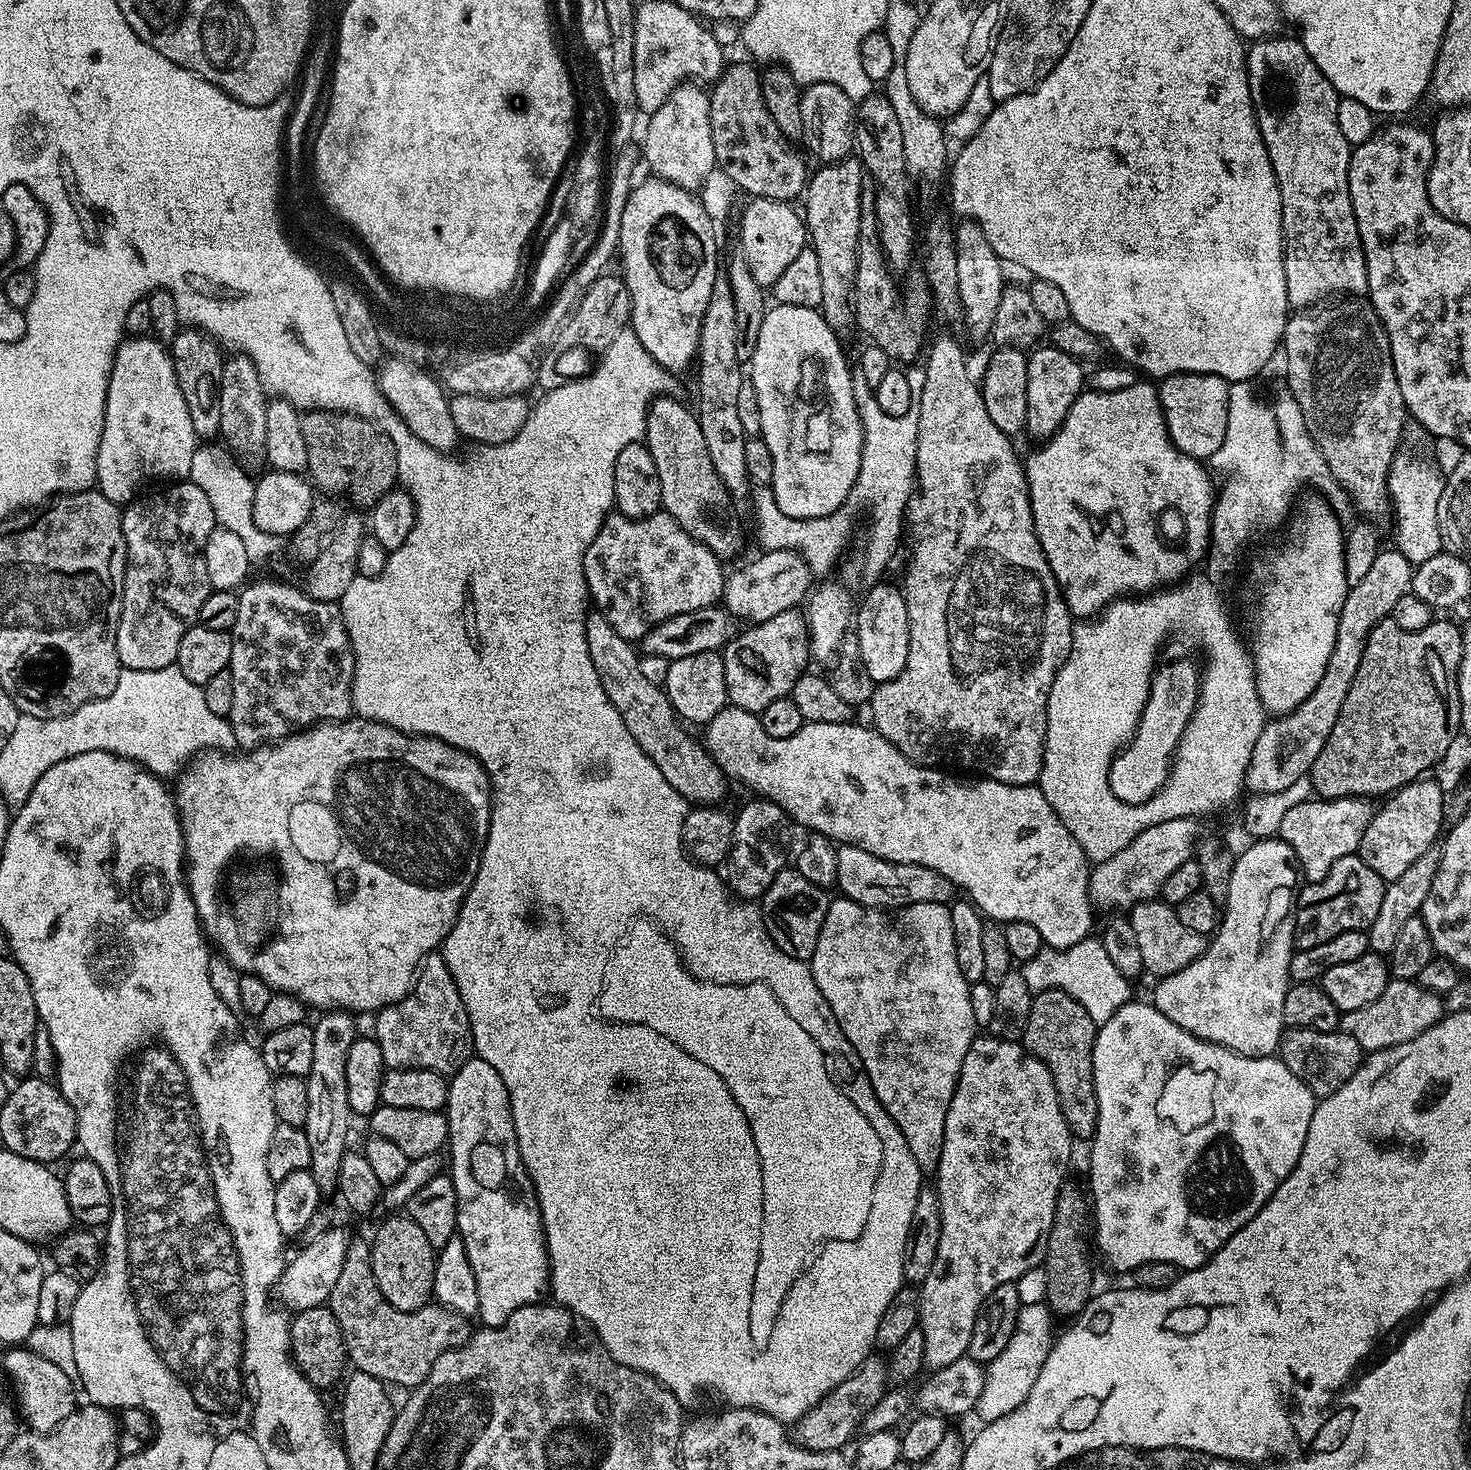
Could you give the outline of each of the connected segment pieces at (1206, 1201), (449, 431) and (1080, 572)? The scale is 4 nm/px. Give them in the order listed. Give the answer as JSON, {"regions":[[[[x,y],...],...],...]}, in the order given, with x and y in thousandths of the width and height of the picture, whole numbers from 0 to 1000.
{"regions":[[[[773,679],[768,680],[753,695],[746,699],[744,712],[742,712],[742,733],[744,733],[744,744],[746,750],[746,758],[745,759],[745,768],[741,774],[742,782],[740,784],[740,807],[738,805],[738,808],[741,812],[741,822],[744,825],[744,835],[745,833],[745,846],[748,848],[748,852],[751,854],[751,859],[757,865],[767,865],[767,867],[772,866],[772,863],[779,859],[795,859],[800,864],[810,864],[811,863],[816,863],[818,860],[820,860],[822,856],[838,840],[842,837],[844,837],[844,834],[847,834],[847,831],[850,831],[852,829],[852,826],[855,826],[855,823],[858,823],[858,820],[861,820],[861,818],[866,812],[866,810],[869,810],[869,807],[872,807],[872,804],[876,801],[877,796],[880,796],[880,793],[882,793],[882,788],[885,788],[885,780],[888,780],[888,771],[891,771],[891,761],[893,761],[893,755],[896,750],[895,744],[891,743],[888,739],[888,736],[885,736],[885,733],[882,733],[882,731],[878,729],[872,721],[868,720],[867,718],[845,718],[841,716],[837,716],[835,713],[820,709],[817,706],[814,706],[812,703],[804,701],[804,698],[801,698],[801,695],[795,695],[795,693],[793,693],[793,690],[790,690],[790,687],[787,687],[782,682],[778,681],[777,683]]],[[[264,244],[258,248],[257,261],[258,267],[264,272],[264,277],[272,282],[272,286],[281,295],[282,299],[295,303],[298,307],[307,308],[311,300],[311,295],[309,290],[309,284],[306,284],[305,270],[300,263],[300,259],[293,256],[293,252],[286,248],[271,244]]],[[[767,260],[764,263],[757,267],[744,265],[735,267],[730,273],[730,276],[727,276],[727,279],[718,295],[709,300],[705,304],[707,305],[700,308],[699,314],[697,312],[695,316],[696,324],[699,327],[699,338],[702,345],[703,361],[706,363],[706,369],[711,377],[711,382],[717,390],[721,403],[723,405],[726,416],[731,420],[744,420],[748,414],[755,411],[759,407],[763,407],[768,404],[780,404],[792,399],[799,398],[800,395],[807,393],[812,387],[810,386],[815,382],[816,378],[820,374],[821,376],[823,373],[822,356],[825,342],[825,324],[816,314],[802,307],[797,302],[791,287],[791,279],[789,278],[787,262],[783,260],[778,261],[780,261]]]]}

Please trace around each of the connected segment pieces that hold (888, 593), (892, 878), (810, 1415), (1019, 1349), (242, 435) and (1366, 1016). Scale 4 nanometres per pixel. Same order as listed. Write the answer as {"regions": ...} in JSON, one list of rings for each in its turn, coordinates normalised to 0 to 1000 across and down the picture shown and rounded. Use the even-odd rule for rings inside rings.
{"regions":[[[[596,397],[587,405],[587,409],[584,409],[583,413],[581,416],[581,429],[583,431],[583,442],[585,443],[585,454],[587,459],[590,463],[593,462],[593,466],[602,465],[610,459],[616,453],[617,447],[617,440],[619,439],[619,429],[617,428],[617,416],[615,409],[615,403],[611,399],[606,397]]],[[[571,574],[568,578],[568,584],[570,589],[568,603],[570,605],[570,609],[589,618],[606,619],[615,618],[617,615],[623,615],[624,614],[644,615],[648,612],[649,602],[643,597],[640,597],[640,595],[638,595],[630,589],[606,588],[580,574]]],[[[593,921],[589,922],[586,929],[575,940],[567,943],[556,956],[553,956],[544,966],[540,969],[540,979],[545,985],[556,986],[557,988],[567,988],[573,986],[576,979],[579,980],[583,976],[585,967],[587,963],[601,950],[604,944],[604,927],[600,922]],[[541,971],[541,974],[540,974]],[[579,977],[579,978],[579,978]]],[[[712,886],[697,887],[694,889],[692,899],[689,902],[689,910],[687,910],[684,918],[681,918],[681,921],[674,925],[669,932],[668,948],[662,959],[663,963],[666,963],[669,969],[692,959],[692,956],[700,951],[700,946],[703,946],[703,940],[706,940],[706,935],[717,914],[715,898],[717,895]]],[[[158,241],[153,244],[151,254],[148,256],[150,267],[150,290],[152,296],[155,296],[154,304],[161,311],[179,310],[181,301],[181,279],[182,278],[183,267],[174,251],[174,248],[169,242]]],[[[946,665],[944,666],[944,670],[939,673],[939,676],[937,676],[937,679],[934,679],[934,682],[931,682],[920,688],[912,690],[910,701],[918,703],[920,706],[920,709],[923,709],[923,712],[928,716],[936,716],[940,713],[947,713],[953,709],[959,709],[959,706],[964,706],[965,702],[969,702],[972,698],[977,697],[982,690],[983,686],[980,676],[969,673],[966,669],[963,669],[962,667]]]]}

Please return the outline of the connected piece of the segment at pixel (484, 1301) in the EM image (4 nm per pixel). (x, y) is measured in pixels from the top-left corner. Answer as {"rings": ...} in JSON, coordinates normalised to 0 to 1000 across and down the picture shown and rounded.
{"rings":[[[319,720],[313,727],[311,727],[309,729],[307,730],[306,734],[305,735],[303,759],[305,760],[305,778],[303,779],[303,784],[307,786],[306,799],[309,804],[309,812],[310,813],[309,840],[314,842],[314,848],[317,848],[317,856],[320,856],[320,864],[322,864],[322,872],[325,875],[325,898],[327,898],[326,900],[330,903],[338,903],[343,901],[347,897],[347,894],[349,894],[349,891],[352,891],[358,887],[368,886],[373,878],[373,848],[370,846],[370,835],[367,831],[367,821],[364,817],[364,810],[362,806],[362,802],[359,800],[359,797],[356,795],[356,791],[352,782],[345,742],[339,731],[339,728],[336,728],[336,725],[333,725],[333,722],[326,720]]]}

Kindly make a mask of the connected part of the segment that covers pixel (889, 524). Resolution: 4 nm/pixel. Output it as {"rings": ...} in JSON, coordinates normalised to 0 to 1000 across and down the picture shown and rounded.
{"rings":[[[580,252],[581,273],[585,278],[587,290],[586,314],[582,330],[579,331],[579,342],[593,343],[593,366],[597,370],[606,370],[613,363],[613,352],[623,328],[623,301],[624,301],[624,280],[608,283],[602,282],[597,276],[596,265],[589,261],[588,255]]]}

